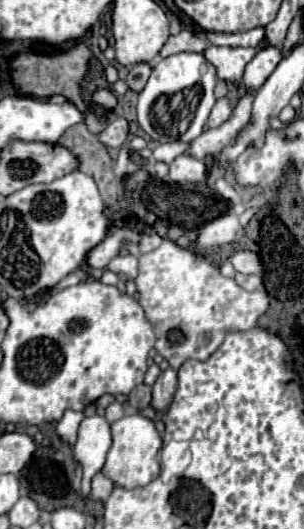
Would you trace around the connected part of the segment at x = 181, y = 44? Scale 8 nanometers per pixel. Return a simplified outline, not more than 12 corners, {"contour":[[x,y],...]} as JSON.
{"contour":[[188,30],[170,36],[160,56],[204,52],[202,36]]}

